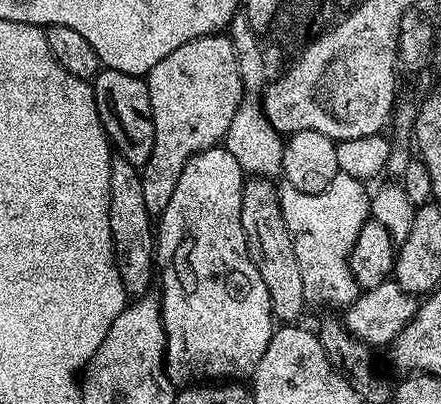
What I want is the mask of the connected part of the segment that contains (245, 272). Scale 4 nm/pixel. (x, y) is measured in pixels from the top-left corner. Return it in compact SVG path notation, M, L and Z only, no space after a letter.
M215 146L197 152L191 160L186 162L184 170L180 170L180 182L176 182L176 191L172 193L172 202L163 208L160 219L156 224L156 264L162 268L162 321L166 331L166 376L176 386L190 386L195 382L238 382L246 376L253 377L260 358L264 358L264 350L268 350L268 342L274 337L276 317L270 299L268 298L268 286L260 279L260 273L256 266L252 266L252 258L248 254L248 246L244 238L244 226L240 226L240 202L242 201L242 186L244 183L244 171L240 162L233 157L223 146Z

